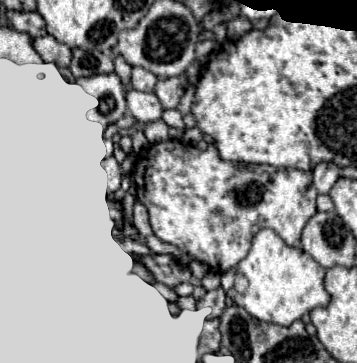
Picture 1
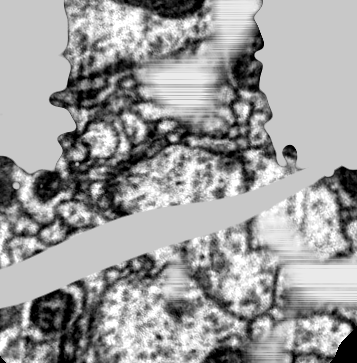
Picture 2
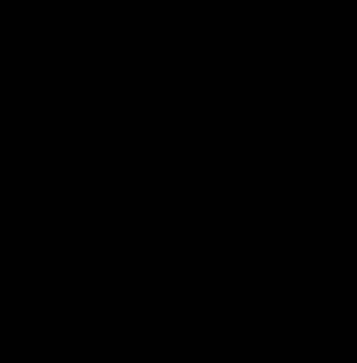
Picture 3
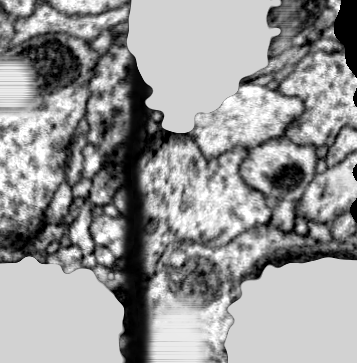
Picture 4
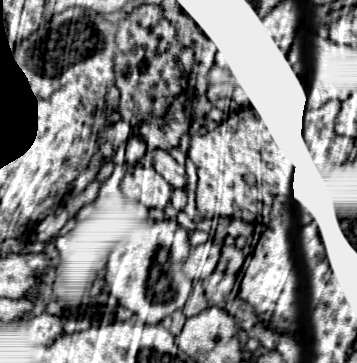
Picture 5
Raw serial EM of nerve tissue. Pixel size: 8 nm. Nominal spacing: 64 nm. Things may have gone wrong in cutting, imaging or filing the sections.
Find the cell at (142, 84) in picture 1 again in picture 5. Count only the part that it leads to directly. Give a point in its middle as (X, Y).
(195, 304)

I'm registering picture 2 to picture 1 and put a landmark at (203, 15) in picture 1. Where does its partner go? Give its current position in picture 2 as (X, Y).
(59, 347)

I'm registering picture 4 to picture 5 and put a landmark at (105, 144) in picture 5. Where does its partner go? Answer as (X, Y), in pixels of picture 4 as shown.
(71, 181)

